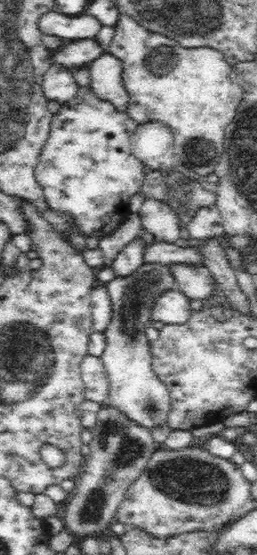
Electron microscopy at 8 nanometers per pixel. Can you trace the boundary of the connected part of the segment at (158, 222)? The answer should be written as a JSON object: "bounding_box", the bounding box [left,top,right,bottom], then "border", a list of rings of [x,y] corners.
{"bounding_box":[138,199,180,243],"border":[[[145,199],[138,212],[142,228],[153,234],[155,241],[174,243],[180,238],[179,218],[171,212],[166,202]]]}

